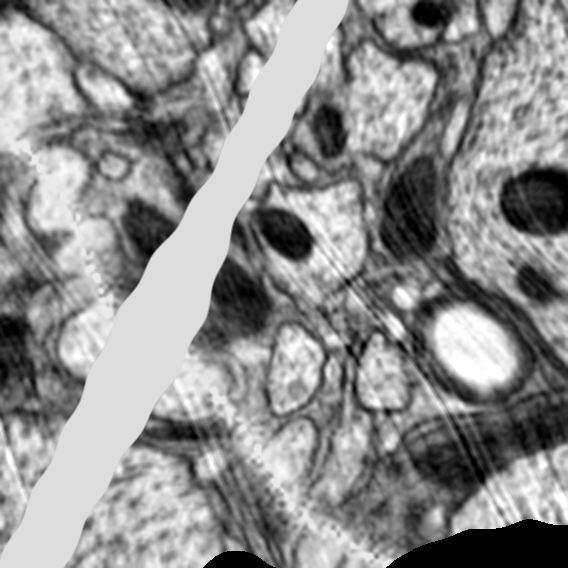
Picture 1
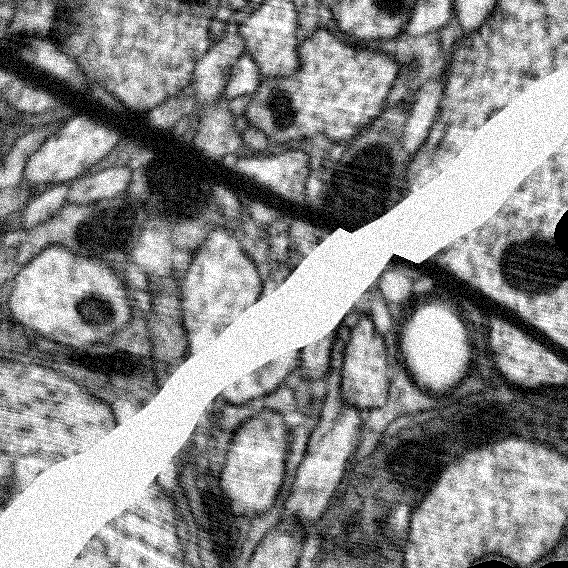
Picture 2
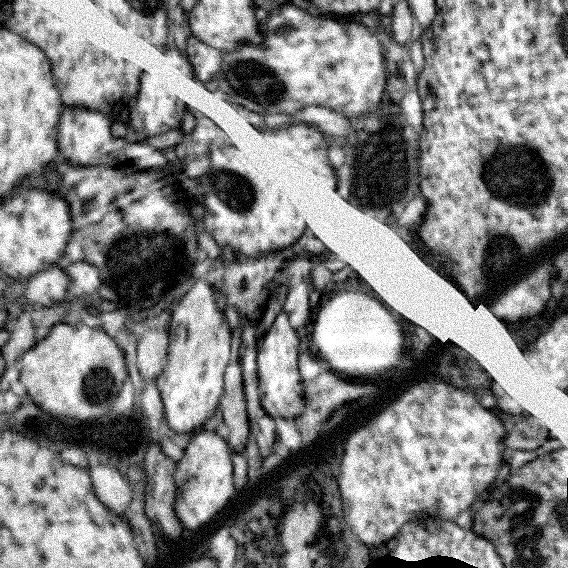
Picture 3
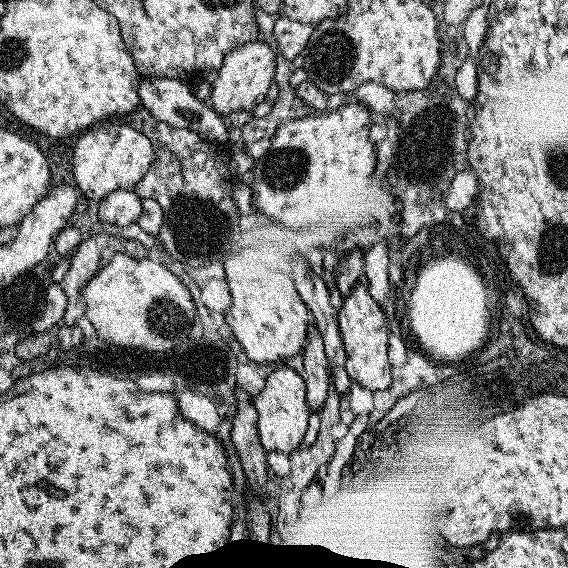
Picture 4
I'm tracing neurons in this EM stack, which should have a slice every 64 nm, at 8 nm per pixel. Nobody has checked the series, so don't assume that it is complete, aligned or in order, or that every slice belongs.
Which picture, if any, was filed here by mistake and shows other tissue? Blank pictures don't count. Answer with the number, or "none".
none

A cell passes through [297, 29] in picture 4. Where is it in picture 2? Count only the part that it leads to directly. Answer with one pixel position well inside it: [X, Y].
[244, 80]

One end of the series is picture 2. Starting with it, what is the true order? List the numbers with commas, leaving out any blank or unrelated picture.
2, 1, 3, 4

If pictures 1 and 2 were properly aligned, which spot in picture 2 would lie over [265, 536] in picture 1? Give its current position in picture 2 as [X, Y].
[217, 567]

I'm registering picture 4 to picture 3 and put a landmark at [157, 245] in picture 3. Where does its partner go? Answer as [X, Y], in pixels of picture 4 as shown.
[207, 209]

